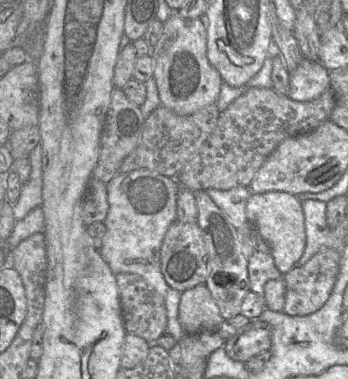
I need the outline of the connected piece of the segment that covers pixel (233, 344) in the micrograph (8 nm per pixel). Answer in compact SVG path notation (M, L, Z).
M250 320L224 345L225 352L234 361L246 363L254 356L270 351L272 332L269 325L260 320Z

